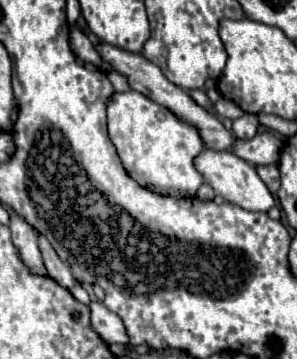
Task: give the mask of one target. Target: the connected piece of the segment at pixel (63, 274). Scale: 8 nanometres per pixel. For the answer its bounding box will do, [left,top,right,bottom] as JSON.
[39,235,75,289]

